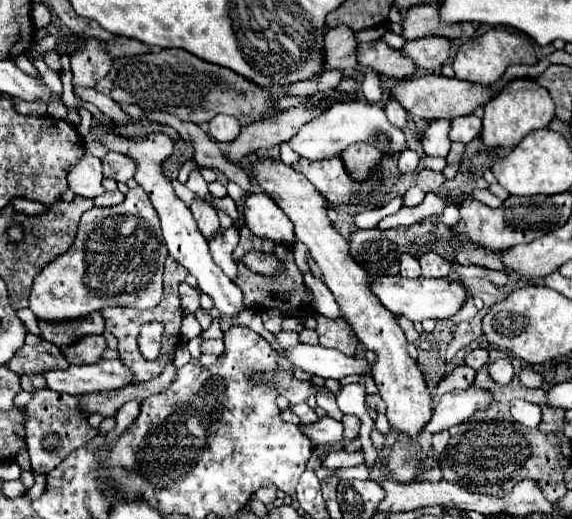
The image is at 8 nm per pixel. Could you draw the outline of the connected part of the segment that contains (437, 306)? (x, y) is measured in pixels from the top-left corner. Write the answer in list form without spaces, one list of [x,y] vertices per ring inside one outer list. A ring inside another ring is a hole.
[[[380,276],[370,282],[370,290],[386,310],[398,316],[406,316],[412,322],[422,322],[426,318],[452,318],[466,300],[466,290],[456,280],[408,280],[400,276]]]

